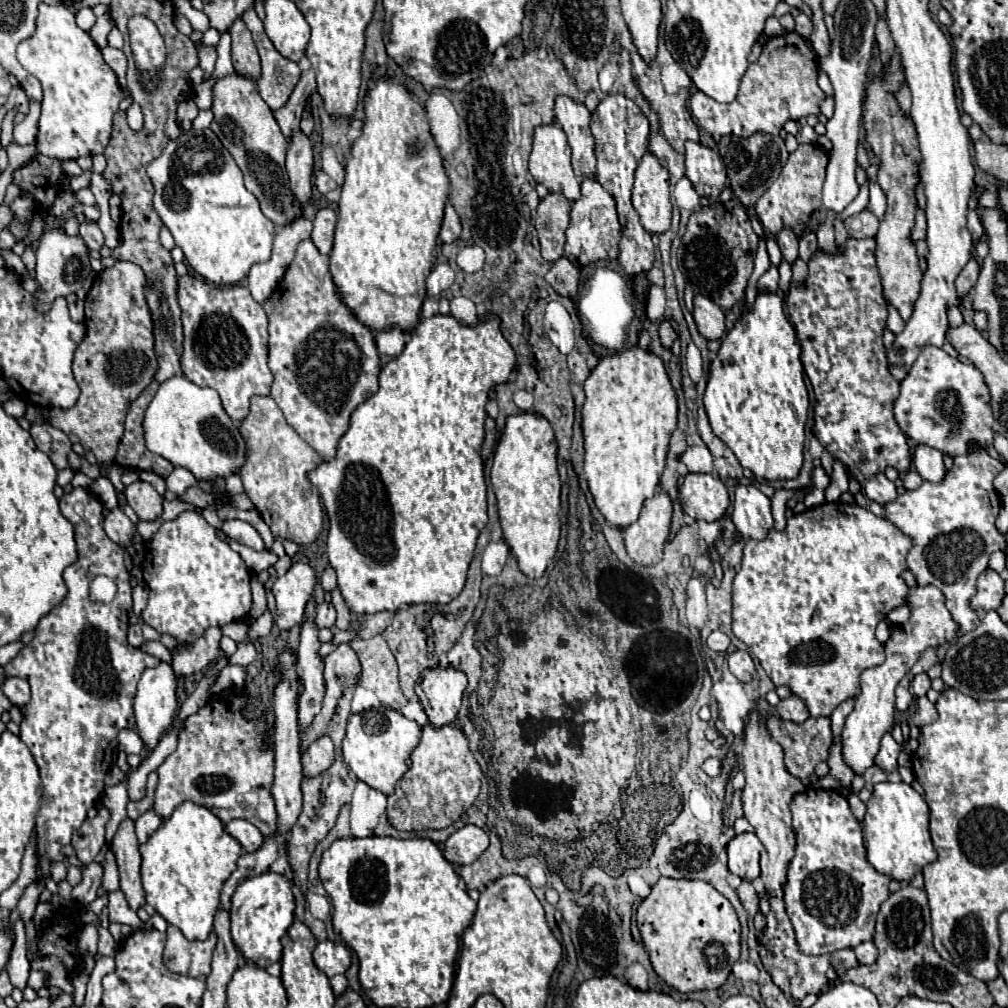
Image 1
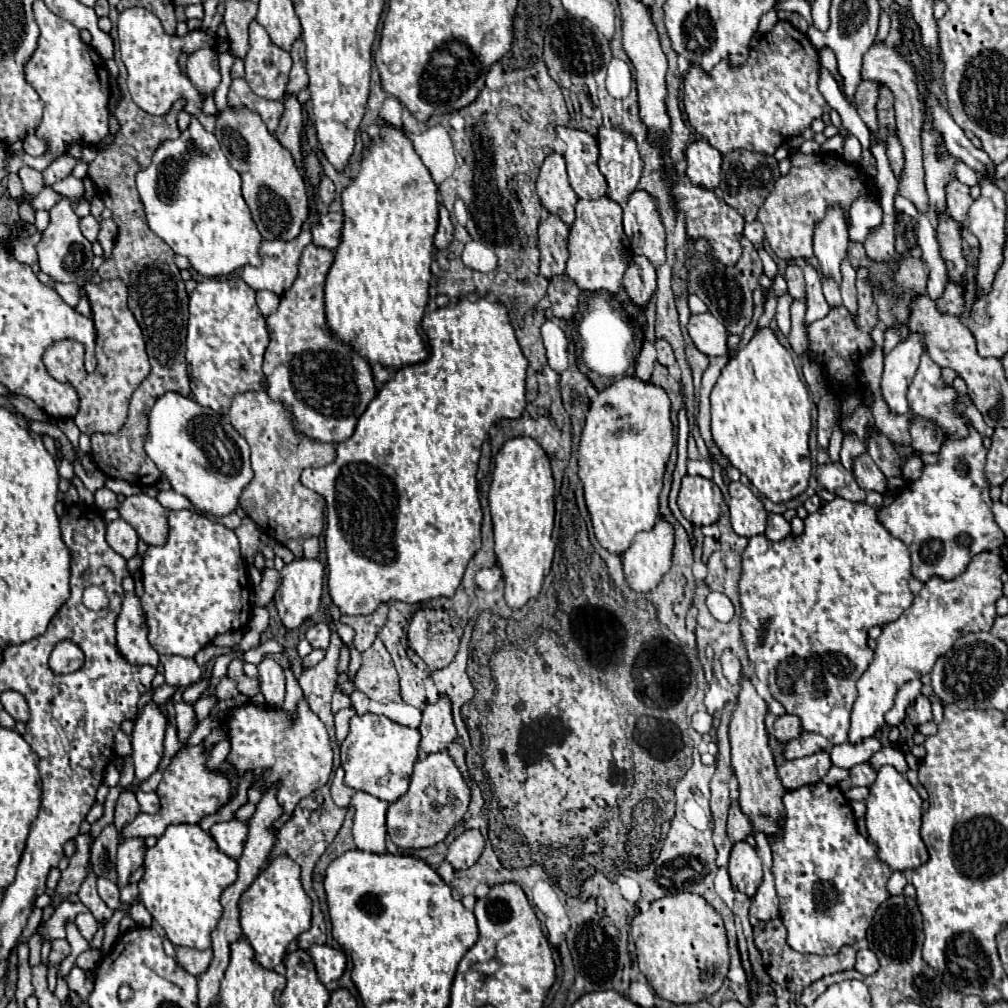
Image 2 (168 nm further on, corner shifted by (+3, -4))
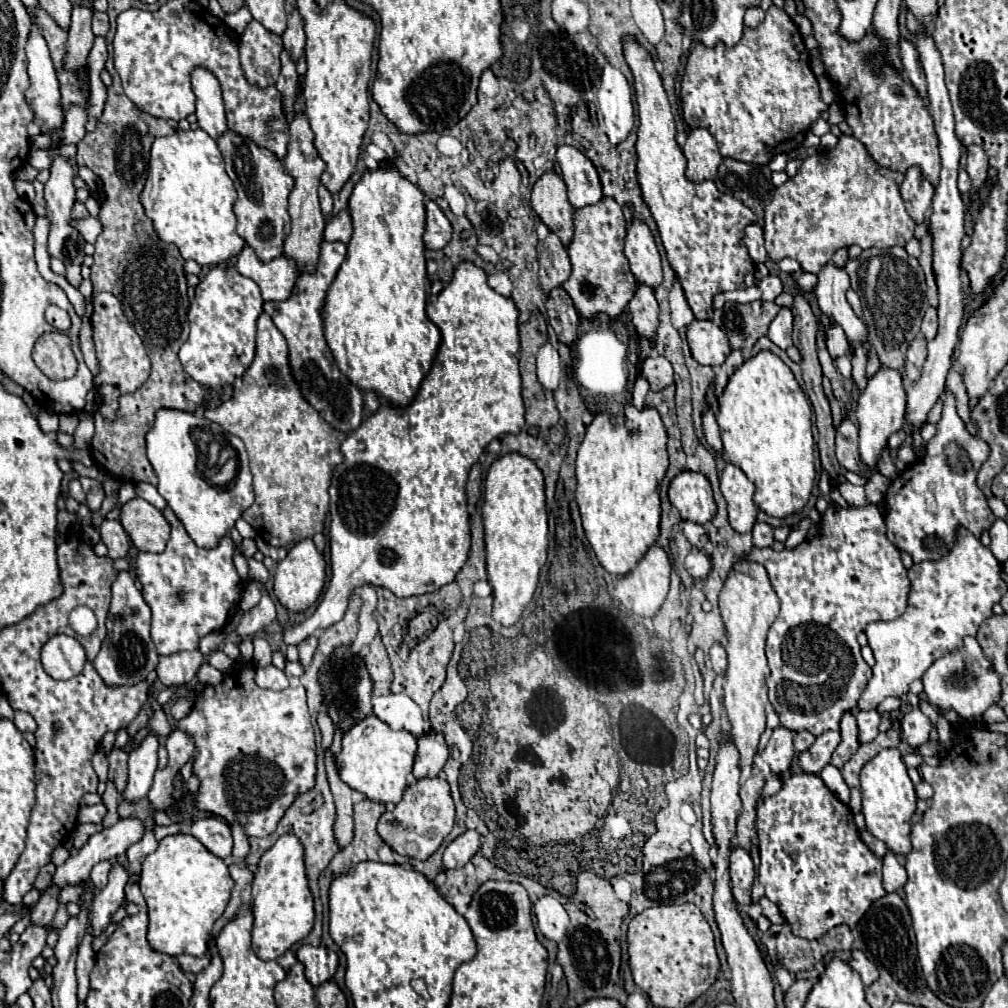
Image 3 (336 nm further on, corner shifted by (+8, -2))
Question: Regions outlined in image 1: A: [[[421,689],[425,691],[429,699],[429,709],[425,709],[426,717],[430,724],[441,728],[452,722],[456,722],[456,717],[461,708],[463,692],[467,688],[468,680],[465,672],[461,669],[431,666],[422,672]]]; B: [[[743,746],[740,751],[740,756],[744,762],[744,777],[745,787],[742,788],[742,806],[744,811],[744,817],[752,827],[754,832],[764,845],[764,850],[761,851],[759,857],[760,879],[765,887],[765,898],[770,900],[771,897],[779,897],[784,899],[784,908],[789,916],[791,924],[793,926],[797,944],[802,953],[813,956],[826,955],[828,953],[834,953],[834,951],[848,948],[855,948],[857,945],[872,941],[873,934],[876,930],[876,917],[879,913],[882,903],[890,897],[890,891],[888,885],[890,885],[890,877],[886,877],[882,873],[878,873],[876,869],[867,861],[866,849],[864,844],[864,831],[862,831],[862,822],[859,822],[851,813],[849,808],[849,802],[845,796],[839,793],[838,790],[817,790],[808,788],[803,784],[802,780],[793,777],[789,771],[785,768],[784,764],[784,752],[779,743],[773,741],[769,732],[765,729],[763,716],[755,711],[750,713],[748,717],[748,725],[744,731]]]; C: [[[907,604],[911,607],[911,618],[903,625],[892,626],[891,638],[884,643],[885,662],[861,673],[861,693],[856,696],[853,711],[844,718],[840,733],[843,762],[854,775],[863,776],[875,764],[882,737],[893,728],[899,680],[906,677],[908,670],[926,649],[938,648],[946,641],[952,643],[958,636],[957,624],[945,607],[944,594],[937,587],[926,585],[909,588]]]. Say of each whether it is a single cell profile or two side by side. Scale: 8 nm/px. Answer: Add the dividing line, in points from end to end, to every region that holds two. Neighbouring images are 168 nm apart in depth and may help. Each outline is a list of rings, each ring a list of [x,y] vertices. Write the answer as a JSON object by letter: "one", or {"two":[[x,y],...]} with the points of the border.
{"A":"one","B":{"two":[[806,786],[789,804],[791,826],[795,836],[795,848],[786,870],[783,897]]},"C":"one"}

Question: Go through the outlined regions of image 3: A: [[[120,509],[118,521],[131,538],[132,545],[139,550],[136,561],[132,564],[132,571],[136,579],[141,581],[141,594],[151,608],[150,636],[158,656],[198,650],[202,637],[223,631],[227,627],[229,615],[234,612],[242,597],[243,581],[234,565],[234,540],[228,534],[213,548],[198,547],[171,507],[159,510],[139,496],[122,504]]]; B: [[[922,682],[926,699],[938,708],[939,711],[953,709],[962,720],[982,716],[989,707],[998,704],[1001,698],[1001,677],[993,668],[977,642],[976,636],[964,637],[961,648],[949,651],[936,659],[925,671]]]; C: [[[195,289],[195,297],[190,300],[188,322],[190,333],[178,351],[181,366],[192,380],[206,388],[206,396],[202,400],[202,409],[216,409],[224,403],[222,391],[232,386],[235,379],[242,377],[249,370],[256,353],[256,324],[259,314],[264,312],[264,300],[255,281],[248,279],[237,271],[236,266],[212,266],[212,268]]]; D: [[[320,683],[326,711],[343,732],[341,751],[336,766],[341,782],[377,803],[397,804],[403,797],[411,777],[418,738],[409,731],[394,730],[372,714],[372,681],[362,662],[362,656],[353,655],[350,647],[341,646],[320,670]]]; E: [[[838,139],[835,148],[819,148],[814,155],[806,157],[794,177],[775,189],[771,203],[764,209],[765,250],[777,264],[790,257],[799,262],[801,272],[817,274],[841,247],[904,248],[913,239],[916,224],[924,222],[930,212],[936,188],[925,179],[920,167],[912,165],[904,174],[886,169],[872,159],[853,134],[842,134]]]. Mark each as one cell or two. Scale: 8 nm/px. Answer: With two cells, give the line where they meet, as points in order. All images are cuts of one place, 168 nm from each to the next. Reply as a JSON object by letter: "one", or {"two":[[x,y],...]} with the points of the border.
{"A":{"two":[[162,510],[162,515],[169,526],[169,538],[165,547],[160,552],[139,551]]},"B":"one","C":"one","D":{"two":[[371,714],[354,723],[343,732]]},"E":{"two":[[904,174],[898,186],[898,191],[906,212],[915,224]]}}

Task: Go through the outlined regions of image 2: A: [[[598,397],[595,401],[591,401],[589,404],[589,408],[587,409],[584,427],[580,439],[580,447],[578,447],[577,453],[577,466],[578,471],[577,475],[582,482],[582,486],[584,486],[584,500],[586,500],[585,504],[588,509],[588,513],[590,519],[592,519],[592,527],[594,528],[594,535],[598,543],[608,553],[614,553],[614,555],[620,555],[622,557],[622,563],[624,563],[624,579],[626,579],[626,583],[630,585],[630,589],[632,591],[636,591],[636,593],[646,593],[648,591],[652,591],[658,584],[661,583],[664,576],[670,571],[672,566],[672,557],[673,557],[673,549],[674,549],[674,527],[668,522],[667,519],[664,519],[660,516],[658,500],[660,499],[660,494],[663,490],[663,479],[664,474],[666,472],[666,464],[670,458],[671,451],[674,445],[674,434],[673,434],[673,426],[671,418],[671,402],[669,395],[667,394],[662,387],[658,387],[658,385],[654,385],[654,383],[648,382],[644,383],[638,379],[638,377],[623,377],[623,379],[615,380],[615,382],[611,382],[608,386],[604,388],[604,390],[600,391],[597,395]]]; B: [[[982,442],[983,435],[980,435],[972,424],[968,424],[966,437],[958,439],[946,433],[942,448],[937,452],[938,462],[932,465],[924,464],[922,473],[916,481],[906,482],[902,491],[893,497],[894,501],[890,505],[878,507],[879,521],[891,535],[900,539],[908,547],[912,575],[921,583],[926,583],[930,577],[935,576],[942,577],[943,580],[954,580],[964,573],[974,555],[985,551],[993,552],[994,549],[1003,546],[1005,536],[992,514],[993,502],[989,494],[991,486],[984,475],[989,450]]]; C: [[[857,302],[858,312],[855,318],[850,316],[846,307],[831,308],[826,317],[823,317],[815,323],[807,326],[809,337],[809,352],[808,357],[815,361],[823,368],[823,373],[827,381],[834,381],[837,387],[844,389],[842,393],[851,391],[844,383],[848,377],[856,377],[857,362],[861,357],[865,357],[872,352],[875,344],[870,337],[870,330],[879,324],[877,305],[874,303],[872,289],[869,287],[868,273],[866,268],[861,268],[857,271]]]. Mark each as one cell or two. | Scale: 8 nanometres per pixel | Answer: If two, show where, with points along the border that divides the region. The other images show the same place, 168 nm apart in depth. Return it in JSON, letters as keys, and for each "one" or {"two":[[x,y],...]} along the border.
{"A":{"two":[[660,517],[650,530],[638,532],[629,547],[620,555]]},"B":"one","C":"one"}

